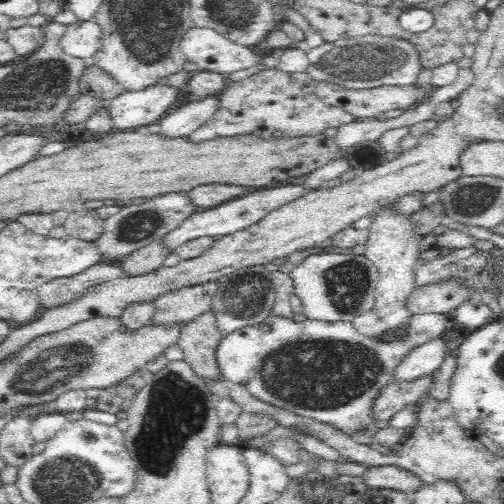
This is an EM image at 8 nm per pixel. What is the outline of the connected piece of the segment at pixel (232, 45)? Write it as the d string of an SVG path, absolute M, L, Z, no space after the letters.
M192 27L182 38L180 48L199 71L230 75L261 62L252 48L228 40L211 28Z

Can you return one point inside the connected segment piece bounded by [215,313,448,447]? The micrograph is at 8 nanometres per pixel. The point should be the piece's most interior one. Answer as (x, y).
(328, 372)

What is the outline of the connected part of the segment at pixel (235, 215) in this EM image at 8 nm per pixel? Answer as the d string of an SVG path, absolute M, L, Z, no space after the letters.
M295 181L285 185L270 186L262 190L253 190L252 193L226 202L221 206L212 209L198 210L197 214L188 218L179 228L163 236L161 239L162 247L164 247L166 251L174 253L182 244L190 240L195 240L204 236L213 237L232 234L259 222L266 214L272 212L272 210L276 210L276 208L288 204L288 202L300 198L303 194L304 187L302 187L301 181Z

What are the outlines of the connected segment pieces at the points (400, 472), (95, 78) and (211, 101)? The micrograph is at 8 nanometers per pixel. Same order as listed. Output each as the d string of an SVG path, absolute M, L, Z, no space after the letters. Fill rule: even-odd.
M396 465L368 467L363 478L370 488L391 488L405 493L415 493L423 485L423 481L416 474Z
M88 63L80 78L80 92L84 96L90 96L108 104L125 90L123 86L116 84L116 81L107 72Z
M209 96L189 103L171 111L167 116L158 120L161 131L170 138L188 136L198 130L205 122L212 118L220 108L219 96Z

